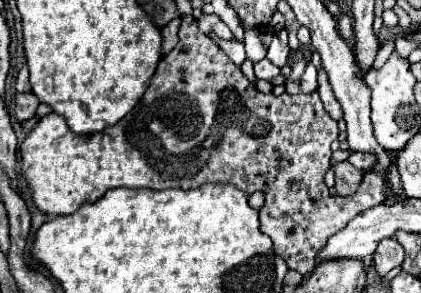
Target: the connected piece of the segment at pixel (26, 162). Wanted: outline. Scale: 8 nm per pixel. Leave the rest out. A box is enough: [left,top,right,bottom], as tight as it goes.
[21,16,405,276]

